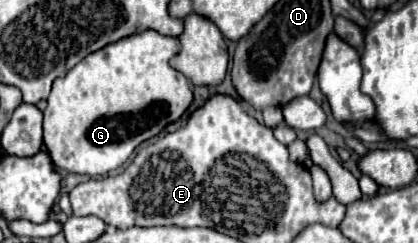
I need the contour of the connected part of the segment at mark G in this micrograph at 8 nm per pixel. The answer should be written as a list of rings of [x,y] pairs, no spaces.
[[[143,31],[87,55],[67,71],[65,77],[55,79],[47,109],[43,111],[43,141],[55,165],[67,173],[89,177],[107,175],[109,171],[119,169],[143,141],[157,137],[167,125],[179,121],[193,103],[193,89],[187,77],[169,63],[177,51],[177,39],[155,31]]]

